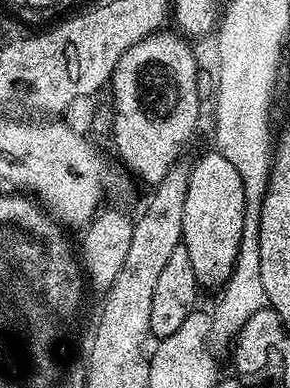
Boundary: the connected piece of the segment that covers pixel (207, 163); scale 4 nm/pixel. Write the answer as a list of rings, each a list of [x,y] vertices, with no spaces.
[[[212,149],[190,167],[186,189],[186,209],[182,217],[182,245],[190,253],[190,266],[201,288],[219,289],[232,276],[244,228],[244,190],[238,169]]]

